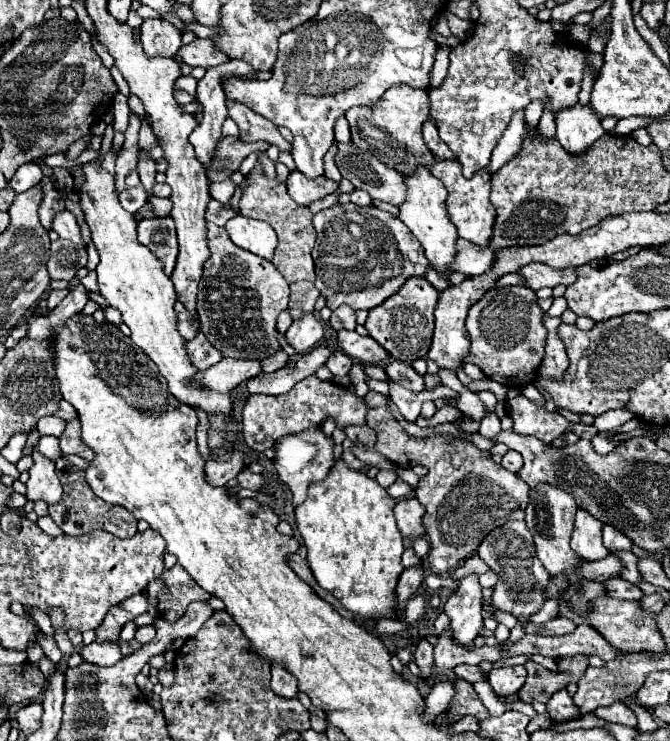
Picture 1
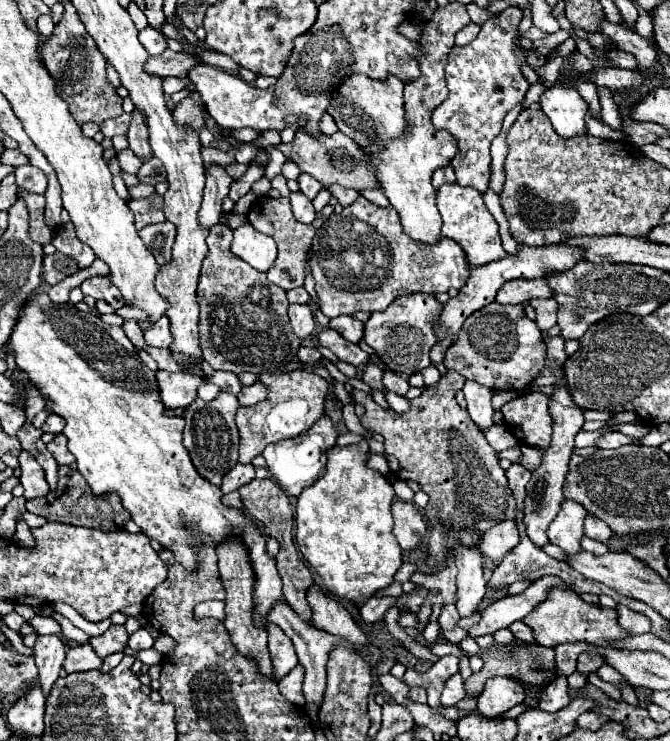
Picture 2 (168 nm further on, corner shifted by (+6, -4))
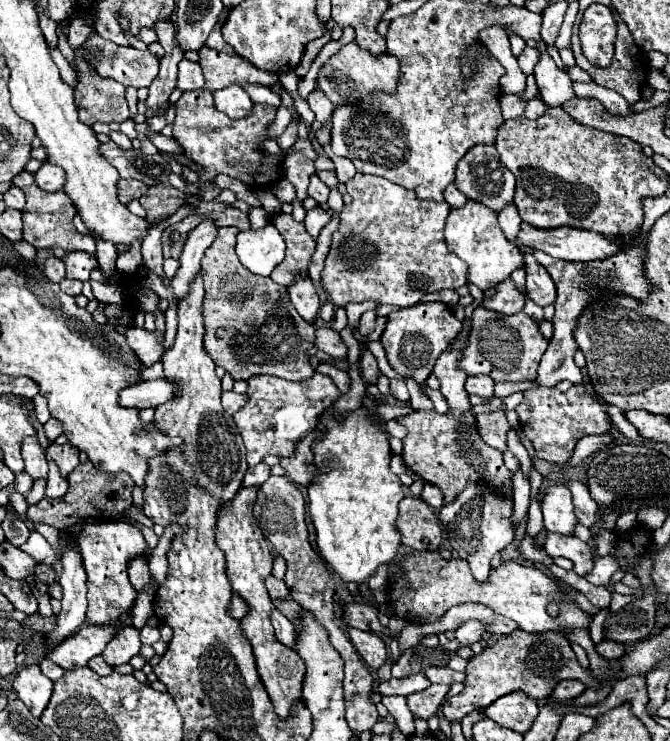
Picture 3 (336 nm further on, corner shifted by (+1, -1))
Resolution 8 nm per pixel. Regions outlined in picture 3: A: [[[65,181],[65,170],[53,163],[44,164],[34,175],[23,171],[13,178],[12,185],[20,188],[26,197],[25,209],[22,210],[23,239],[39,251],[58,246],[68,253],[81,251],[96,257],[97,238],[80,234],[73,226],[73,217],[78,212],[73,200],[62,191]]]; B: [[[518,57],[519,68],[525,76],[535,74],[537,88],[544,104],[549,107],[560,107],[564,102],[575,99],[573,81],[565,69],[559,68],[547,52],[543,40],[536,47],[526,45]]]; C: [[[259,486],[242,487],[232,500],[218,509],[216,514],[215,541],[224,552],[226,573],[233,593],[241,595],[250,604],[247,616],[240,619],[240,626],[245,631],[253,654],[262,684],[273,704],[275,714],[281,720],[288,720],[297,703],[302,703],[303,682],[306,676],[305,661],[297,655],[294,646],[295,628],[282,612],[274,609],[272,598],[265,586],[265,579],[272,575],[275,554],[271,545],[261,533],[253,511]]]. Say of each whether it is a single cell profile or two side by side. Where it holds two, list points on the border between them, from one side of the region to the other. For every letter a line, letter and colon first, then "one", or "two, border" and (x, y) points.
A: two, border (34, 175), (35, 181), (46, 191), (61, 191)
B: two, border (536, 46), (537, 60), (533, 65), (533, 72)
C: two, border (274, 609), (268, 614), (270, 624), (274, 630), (274, 636), (291, 647)

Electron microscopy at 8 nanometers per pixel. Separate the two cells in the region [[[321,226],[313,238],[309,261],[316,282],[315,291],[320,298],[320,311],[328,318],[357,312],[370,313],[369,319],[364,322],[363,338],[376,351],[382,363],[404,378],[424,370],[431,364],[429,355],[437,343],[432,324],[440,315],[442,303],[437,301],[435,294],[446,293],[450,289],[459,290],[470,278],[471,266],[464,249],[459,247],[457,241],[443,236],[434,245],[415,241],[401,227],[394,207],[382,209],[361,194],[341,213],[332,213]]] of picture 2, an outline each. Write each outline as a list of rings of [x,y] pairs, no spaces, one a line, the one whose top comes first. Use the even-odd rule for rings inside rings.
[[[361,194],[352,205],[344,207],[341,213],[332,213],[321,226],[316,230],[311,244],[312,255],[309,263],[316,282],[315,291],[320,298],[319,309],[328,318],[344,314],[353,315],[357,312],[382,312],[401,295],[435,295],[446,293],[450,289],[459,290],[470,278],[471,266],[464,249],[459,247],[457,241],[443,236],[434,245],[415,241],[401,227],[398,212],[394,207],[382,209]]]
[[[408,293],[392,301],[382,312],[373,312],[364,322],[363,338],[376,351],[382,363],[390,371],[395,371],[404,378],[428,367],[432,347],[437,343],[432,324],[440,315],[442,303],[435,295]]]

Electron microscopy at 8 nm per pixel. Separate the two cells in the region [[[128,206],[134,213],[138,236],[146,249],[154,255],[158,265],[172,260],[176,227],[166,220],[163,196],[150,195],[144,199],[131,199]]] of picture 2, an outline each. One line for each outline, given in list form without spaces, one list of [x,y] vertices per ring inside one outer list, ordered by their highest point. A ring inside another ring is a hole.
[[[158,194],[150,195],[144,199],[131,199],[128,206],[134,213],[135,226],[142,230],[147,225],[166,221],[163,206],[163,196]]]
[[[168,220],[153,223],[138,230],[138,236],[142,239],[146,249],[154,255],[158,265],[164,265],[172,260],[176,234],[176,227]]]

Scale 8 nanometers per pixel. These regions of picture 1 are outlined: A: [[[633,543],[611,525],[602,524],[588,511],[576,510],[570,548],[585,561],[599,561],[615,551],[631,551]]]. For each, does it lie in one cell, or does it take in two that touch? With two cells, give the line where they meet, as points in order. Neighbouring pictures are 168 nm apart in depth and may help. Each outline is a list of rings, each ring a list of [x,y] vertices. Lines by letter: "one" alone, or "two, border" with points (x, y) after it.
A: two, border (603, 524), (601, 526), (601, 539), (610, 552)

